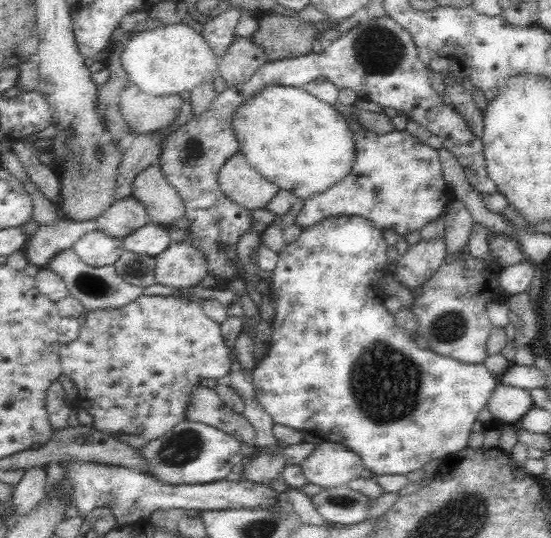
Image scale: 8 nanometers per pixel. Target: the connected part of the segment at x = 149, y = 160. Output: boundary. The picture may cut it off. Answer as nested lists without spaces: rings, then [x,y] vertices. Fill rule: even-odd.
[[[167,128],[147,135],[136,135],[132,144],[125,149],[123,165],[119,169],[115,196],[117,200],[126,198],[132,190],[132,183],[141,171],[148,169],[158,161],[160,137]]]

